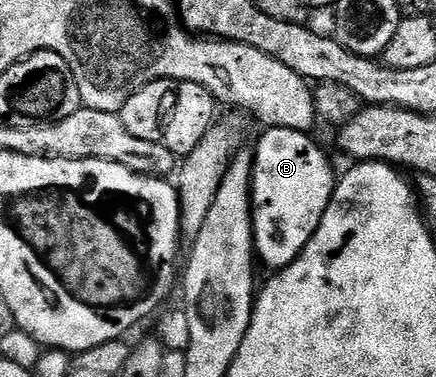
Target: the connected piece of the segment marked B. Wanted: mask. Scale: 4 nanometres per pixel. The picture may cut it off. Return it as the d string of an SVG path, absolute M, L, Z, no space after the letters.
M270 127L262 130L261 140L257 143L257 151L253 157L253 245L255 255L272 269L280 269L291 265L303 253L307 241L319 229L319 221L327 213L327 205L333 200L335 174L327 156L312 138L312 134L287 129L286 127Z

